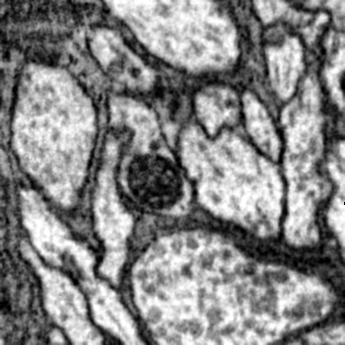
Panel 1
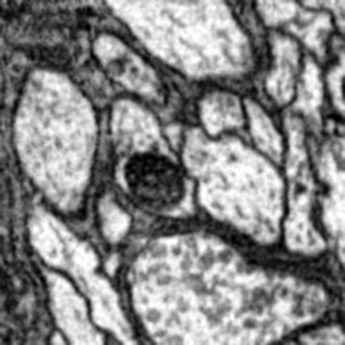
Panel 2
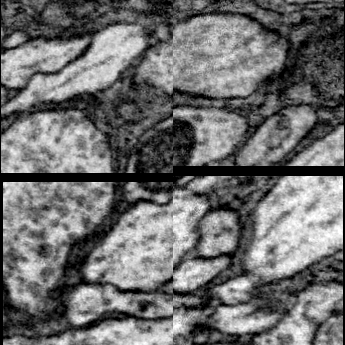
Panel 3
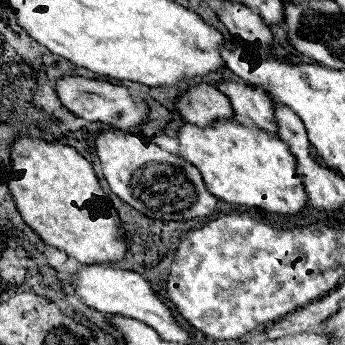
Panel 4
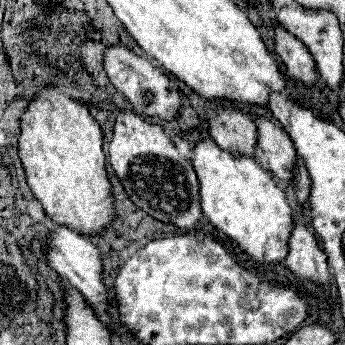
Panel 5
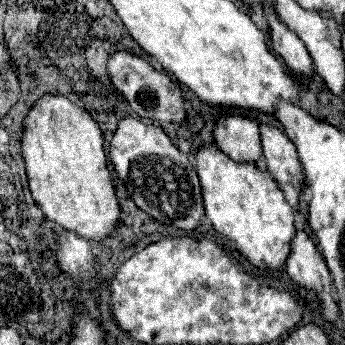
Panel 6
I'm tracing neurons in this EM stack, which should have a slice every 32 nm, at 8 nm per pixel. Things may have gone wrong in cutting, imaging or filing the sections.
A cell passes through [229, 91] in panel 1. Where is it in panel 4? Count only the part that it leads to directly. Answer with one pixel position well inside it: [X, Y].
[204, 105]

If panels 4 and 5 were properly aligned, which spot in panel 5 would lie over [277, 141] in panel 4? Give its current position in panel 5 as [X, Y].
[281, 187]

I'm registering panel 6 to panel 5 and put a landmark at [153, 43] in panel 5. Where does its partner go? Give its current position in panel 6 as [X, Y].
[153, 43]

